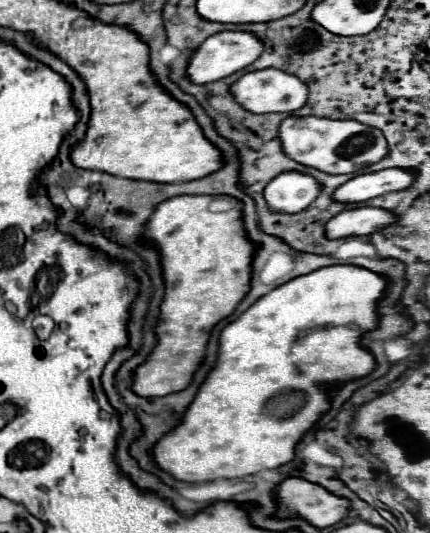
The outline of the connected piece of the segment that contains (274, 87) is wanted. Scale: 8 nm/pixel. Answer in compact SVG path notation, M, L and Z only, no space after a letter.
M266 68L266 70L256 70L256 72L246 72L240 76L232 86L230 86L230 96L234 102L238 102L244 110L252 114L270 114L270 112L294 112L302 108L308 100L308 88L306 84L282 70L276 68Z

